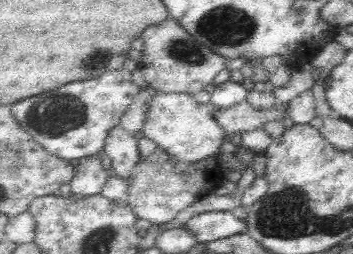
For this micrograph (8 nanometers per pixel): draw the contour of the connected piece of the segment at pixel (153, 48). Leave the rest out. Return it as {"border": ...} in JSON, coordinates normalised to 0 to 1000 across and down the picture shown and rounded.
{"border":[[[490,71],[416,110],[399,150],[411,201],[391,264],[405,268],[422,343],[473,370],[550,374],[609,315],[609,299],[637,264],[637,232],[555,165]]]}

